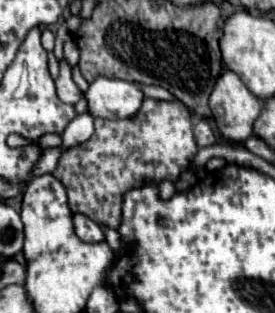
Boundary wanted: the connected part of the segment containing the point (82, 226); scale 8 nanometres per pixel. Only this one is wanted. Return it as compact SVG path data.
M74 215L74 229L76 229L76 235L86 243L100 243L106 239L100 225L88 219L86 215Z

